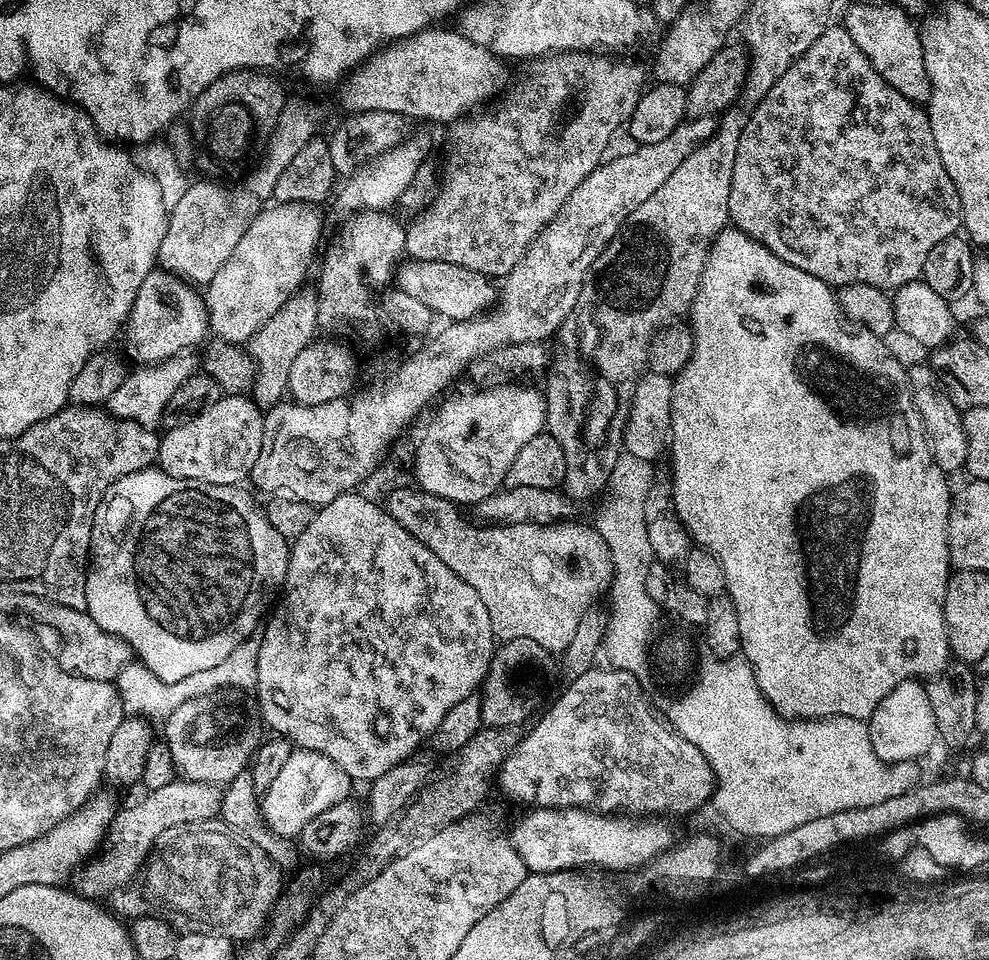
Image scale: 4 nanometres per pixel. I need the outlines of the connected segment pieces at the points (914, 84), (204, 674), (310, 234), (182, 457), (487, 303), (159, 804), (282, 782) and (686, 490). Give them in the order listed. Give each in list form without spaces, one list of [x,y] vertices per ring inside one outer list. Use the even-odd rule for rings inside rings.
[[[895,2],[889,4],[852,4],[844,12],[842,26],[854,38],[854,46],[872,60],[874,70],[898,94],[923,105],[930,98],[930,80],[926,74],[924,51],[917,21]]]
[[[246,639],[238,646],[234,646],[230,658],[218,662],[218,666],[210,666],[210,670],[198,670],[198,674],[190,674],[190,678],[169,684],[160,680],[144,664],[139,662],[127,664],[122,670],[122,674],[118,674],[114,681],[118,694],[124,703],[124,711],[141,718],[153,718],[152,716],[167,718],[173,710],[182,706],[182,702],[207,697],[212,694],[208,692],[214,691],[215,688],[220,688],[219,690],[227,688],[232,690],[251,689],[256,683],[256,675],[258,674],[259,645],[259,639]]]
[[[278,202],[266,206],[243,232],[230,257],[214,274],[205,293],[211,333],[223,343],[243,345],[303,283],[304,264],[312,260],[324,220],[315,203]]]
[[[223,395],[206,410],[185,420],[161,437],[157,463],[164,472],[212,485],[239,485],[249,479],[260,454],[264,426],[263,411],[251,397]]]
[[[411,258],[405,261],[405,264],[403,261],[395,269],[395,287],[424,302],[437,317],[445,316],[445,321],[455,322],[474,318],[489,311],[498,299],[498,288],[491,276],[483,276],[480,272],[466,270],[466,266],[454,266],[450,262]]]
[[[177,778],[162,786],[162,790],[145,791],[144,797],[137,804],[132,804],[129,808],[121,807],[116,819],[108,827],[108,835],[105,836],[102,847],[79,869],[80,895],[104,898],[117,888],[127,888],[141,875],[144,861],[162,834],[172,828],[212,822],[221,815],[221,793],[221,785]]]
[[[305,748],[294,750],[290,759],[283,764],[278,778],[274,778],[274,782],[270,782],[270,786],[262,793],[259,803],[264,823],[274,835],[299,837],[300,831],[314,816],[349,797],[350,787],[352,781],[332,759],[318,751],[308,751]]]
[[[729,226],[729,227],[727,227],[727,228],[725,228],[725,229],[724,229],[724,231],[722,231],[722,232],[720,232],[720,233],[719,233],[719,234],[717,234],[717,236],[716,236],[716,241],[715,241],[715,242],[713,242],[713,243],[712,243],[712,248],[711,248],[711,250],[709,250],[709,252],[708,252],[708,257],[707,257],[707,258],[706,258],[706,262],[705,262],[705,263],[704,263],[704,269],[703,269],[703,270],[702,270],[702,274],[701,274],[701,275],[700,275],[700,285],[699,285],[699,286],[698,286],[698,290],[697,290],[697,291],[696,291],[696,293],[695,293],[695,294],[694,294],[694,298],[693,298],[693,299],[692,299],[692,306],[691,306],[691,309],[690,309],[690,317],[691,317],[691,316],[692,316],[692,320],[691,320],[691,319],[690,319],[690,327],[691,327],[691,330],[692,330],[692,353],[691,353],[691,354],[690,354],[690,358],[689,358],[689,359],[688,359],[688,361],[687,361],[687,362],[686,362],[686,366],[682,366],[682,370],[681,370],[681,371],[680,371],[680,372],[677,372],[677,373],[676,373],[676,375],[675,375],[675,377],[674,377],[674,379],[673,379],[673,381],[672,381],[672,388],[673,388],[673,394],[672,394],[672,397],[671,397],[671,398],[670,398],[670,422],[671,422],[671,424],[672,424],[672,425],[671,425],[671,431],[670,431],[670,450],[671,450],[671,446],[672,446],[672,478],[671,478],[671,477],[670,477],[670,485],[671,485],[671,488],[672,488],[672,507],[674,507],[674,508],[675,508],[675,510],[676,510],[676,514],[677,514],[677,518],[678,518],[678,519],[680,519],[680,520],[681,520],[681,522],[682,522],[682,523],[683,523],[683,524],[684,524],[684,526],[685,526],[685,529],[686,529],[686,530],[687,530],[687,531],[688,531],[688,534],[689,534],[689,537],[691,537],[691,539],[692,539],[692,540],[693,540],[693,541],[695,541],[695,543],[696,543],[696,544],[697,544],[697,545],[699,545],[699,547],[701,547],[701,548],[705,548],[705,549],[706,549],[706,550],[710,550],[710,551],[711,551],[711,552],[713,552],[713,554],[714,554],[714,555],[716,555],[716,556],[717,556],[717,557],[718,557],[718,558],[719,558],[719,560],[720,560],[720,561],[721,561],[721,562],[722,562],[722,570],[726,570],[726,595],[727,595],[727,596],[728,596],[728,597],[729,597],[729,598],[730,598],[730,599],[732,599],[732,601],[733,601],[733,602],[734,602],[734,606],[735,606],[735,607],[736,607],[736,609],[737,609],[737,610],[738,610],[738,630],[739,630],[739,631],[740,631],[740,652],[741,652],[741,653],[742,653],[742,655],[743,655],[743,657],[744,657],[744,659],[745,659],[745,660],[748,660],[748,661],[749,661],[749,662],[750,662],[750,666],[751,666],[751,667],[752,667],[752,669],[753,669],[753,670],[754,670],[754,678],[755,678],[755,679],[756,679],[756,681],[757,681],[757,682],[758,682],[758,686],[759,686],[759,687],[760,687],[760,689],[761,689],[761,690],[762,690],[762,694],[763,694],[763,695],[764,695],[764,696],[765,696],[765,698],[766,698],[766,699],[767,699],[767,700],[768,700],[768,701],[769,701],[769,702],[770,702],[770,706],[771,706],[771,707],[772,707],[772,709],[773,709],[773,710],[775,710],[775,712],[778,712],[778,713],[780,713],[780,715],[781,715],[781,716],[787,716],[787,717],[789,717],[789,718],[799,718],[799,719],[802,719],[802,720],[821,720],[821,719],[822,719],[822,718],[826,718],[826,717],[827,717],[827,716],[849,716],[849,717],[850,717],[850,718],[854,718],[854,719],[855,719],[855,720],[862,720],[862,721],[867,721],[867,719],[868,719],[868,717],[869,717],[869,716],[872,716],[872,715],[873,715],[873,714],[874,714],[874,710],[875,710],[875,709],[876,709],[876,707],[877,707],[877,706],[878,706],[878,702],[880,702],[880,701],[881,701],[881,700],[882,700],[882,698],[884,698],[884,697],[885,697],[885,696],[886,696],[886,694],[888,694],[888,693],[889,693],[889,692],[890,692],[890,690],[892,690],[892,689],[893,689],[893,688],[894,688],[894,686],[898,686],[898,685],[899,685],[899,684],[901,684],[901,683],[902,683],[902,682],[906,682],[906,681],[907,681],[907,680],[910,680],[910,679],[913,679],[913,678],[931,678],[931,677],[933,677],[933,676],[936,676],[936,675],[938,675],[938,674],[939,674],[939,673],[940,673],[940,671],[942,671],[942,669],[944,669],[944,667],[946,667],[946,665],[948,665],[948,663],[950,663],[950,653],[949,653],[949,651],[948,651],[948,635],[947,635],[947,634],[946,634],[946,618],[945,618],[945,617],[944,617],[944,594],[945,594],[945,592],[946,592],[946,586],[947,586],[947,585],[948,585],[948,577],[949,577],[949,575],[950,575],[950,561],[949,561],[949,559],[948,559],[948,511],[949,511],[949,510],[950,510],[950,506],[951,506],[951,505],[952,505],[952,498],[953,498],[953,495],[954,495],[954,492],[953,492],[953,489],[951,489],[951,490],[950,490],[950,489],[948,489],[948,480],[949,480],[949,477],[948,477],[948,476],[947,476],[947,475],[946,475],[946,474],[945,474],[945,472],[944,472],[944,471],[943,471],[943,470],[942,470],[942,469],[941,469],[941,468],[939,468],[939,466],[938,466],[938,465],[937,465],[937,464],[936,464],[936,463],[935,463],[935,462],[934,462],[934,458],[933,458],[933,457],[932,457],[932,452],[931,452],[931,451],[930,451],[930,450],[929,450],[929,449],[928,449],[928,438],[927,438],[927,436],[925,436],[925,434],[924,434],[924,425],[923,425],[923,424],[921,424],[921,423],[920,423],[920,416],[919,416],[919,414],[917,414],[917,413],[916,413],[916,407],[915,407],[915,406],[914,406],[914,402],[913,402],[913,401],[912,401],[912,387],[911,387],[911,386],[909,386],[909,384],[908,384],[908,368],[907,368],[907,367],[905,367],[905,365],[903,365],[903,366],[902,366],[902,365],[900,365],[900,360],[899,360],[899,358],[898,358],[898,357],[896,357],[896,356],[895,356],[895,354],[894,354],[894,353],[892,353],[892,352],[891,352],[891,350],[890,350],[890,349],[888,349],[888,348],[887,348],[887,346],[886,346],[886,345],[884,345],[884,343],[885,343],[885,341],[884,341],[884,340],[883,340],[883,339],[881,339],[881,337],[879,337],[879,336],[876,336],[876,335],[875,335],[875,334],[874,334],[874,333],[872,333],[872,332],[866,332],[866,331],[863,331],[863,330],[861,330],[861,329],[860,329],[860,328],[859,328],[859,327],[856,327],[856,326],[850,326],[850,324],[849,324],[849,321],[848,321],[848,320],[847,320],[847,319],[846,319],[846,317],[845,317],[845,315],[844,315],[844,313],[843,313],[843,312],[841,312],[841,311],[840,311],[840,305],[839,305],[839,304],[837,304],[837,303],[836,303],[836,293],[835,293],[835,291],[834,291],[834,289],[833,289],[833,287],[832,287],[832,285],[831,285],[831,284],[827,284],[827,283],[826,283],[826,282],[822,282],[822,281],[821,281],[821,280],[819,280],[819,279],[818,279],[818,278],[814,278],[814,274],[806,274],[806,270],[798,270],[798,266],[790,266],[790,262],[786,262],[786,261],[785,261],[785,260],[783,260],[783,259],[782,259],[782,258],[778,258],[778,257],[777,257],[777,256],[775,256],[775,255],[774,255],[774,254],[773,254],[773,252],[771,252],[771,250],[770,250],[770,249],[768,249],[768,248],[767,248],[767,246],[766,246],[766,245],[764,245],[764,244],[760,244],[760,243],[759,243],[759,242],[758,242],[758,241],[757,241],[757,240],[755,240],[755,239],[754,239],[754,238],[750,238],[750,237],[749,237],[749,236],[747,236],[747,234],[746,234],[746,233],[744,233],[744,232],[741,232],[741,231],[740,231],[740,229],[739,229],[739,228],[737,228],[737,227],[735,227],[735,226]],[[756,283],[760,283],[760,284],[768,284],[768,288],[756,288]],[[824,484],[826,484],[826,486],[830,486],[830,484],[832,484],[832,486],[834,486],[834,488],[832,488],[832,494],[818,494],[818,496],[816,496],[816,498],[818,498],[818,500],[824,500],[824,504],[818,504],[818,502],[816,502],[816,500],[814,500],[814,498],[808,498],[808,496],[812,496],[812,494],[814,494],[814,492],[816,492],[816,490],[818,490],[818,488],[824,488]]]

